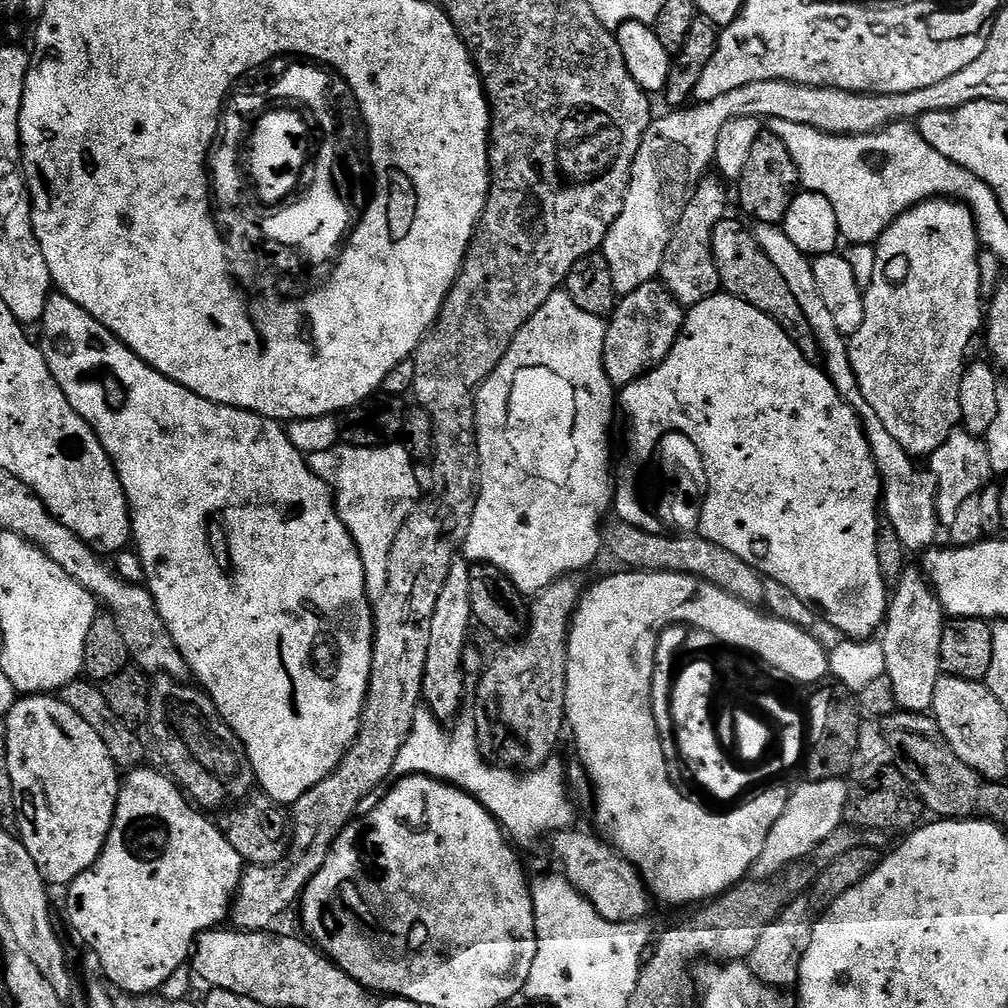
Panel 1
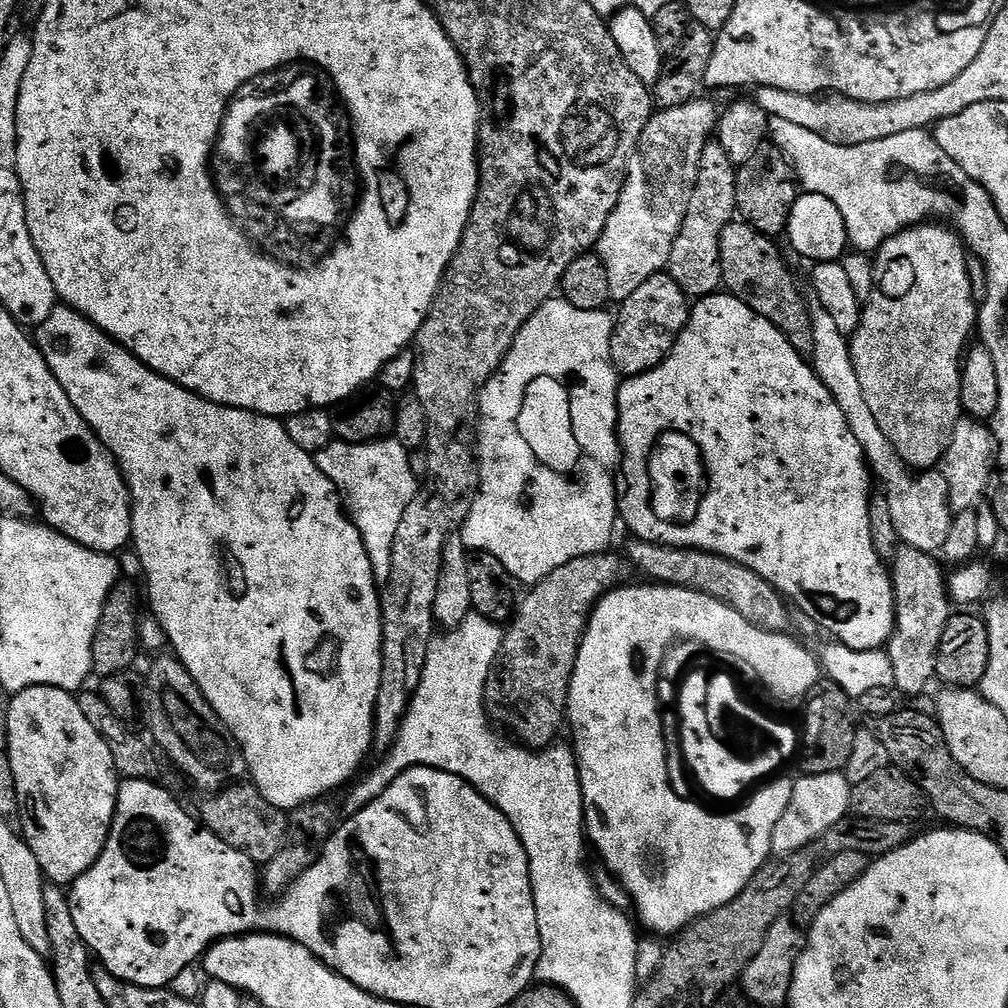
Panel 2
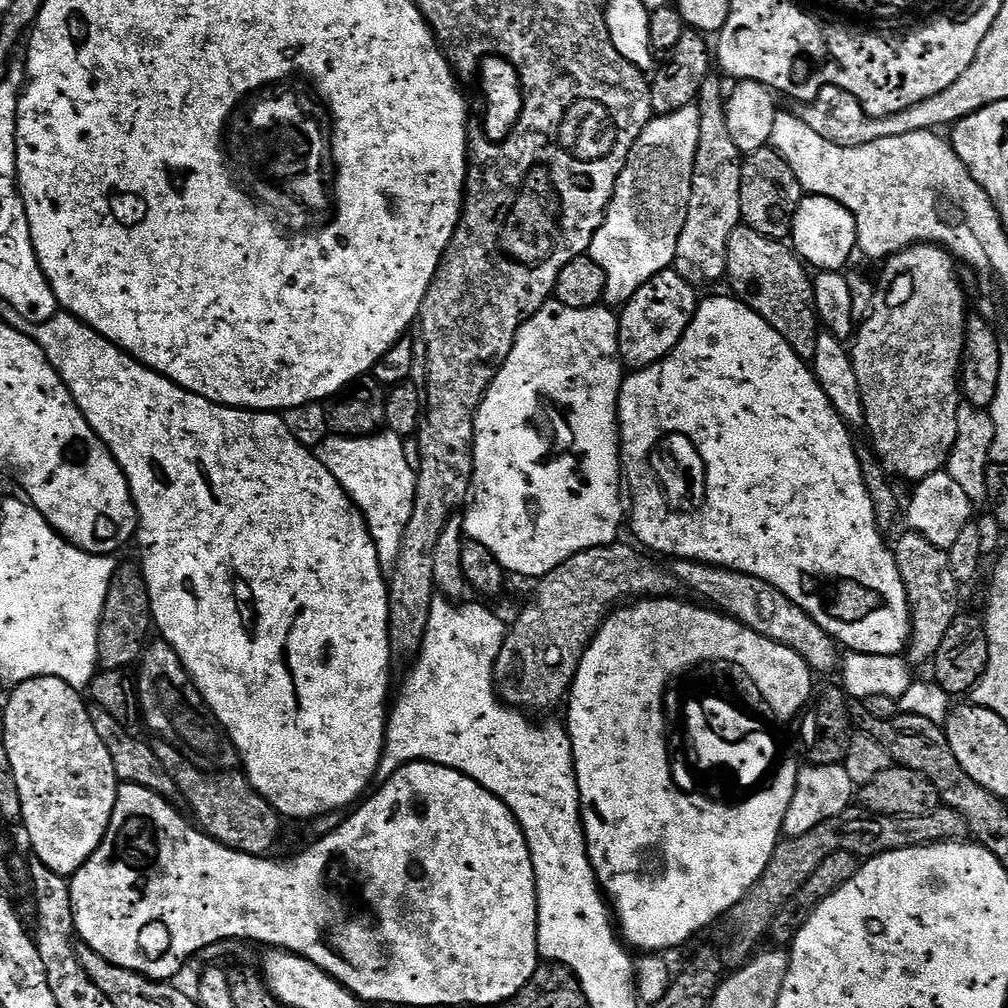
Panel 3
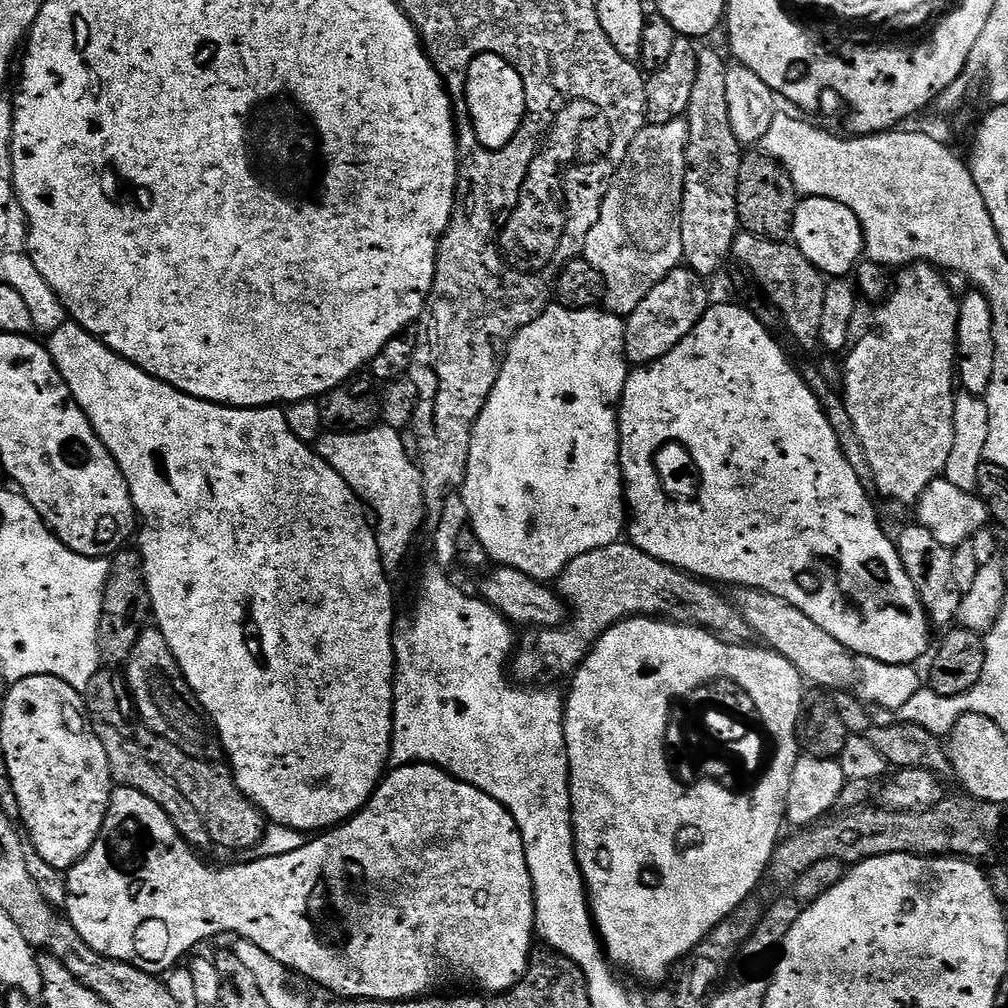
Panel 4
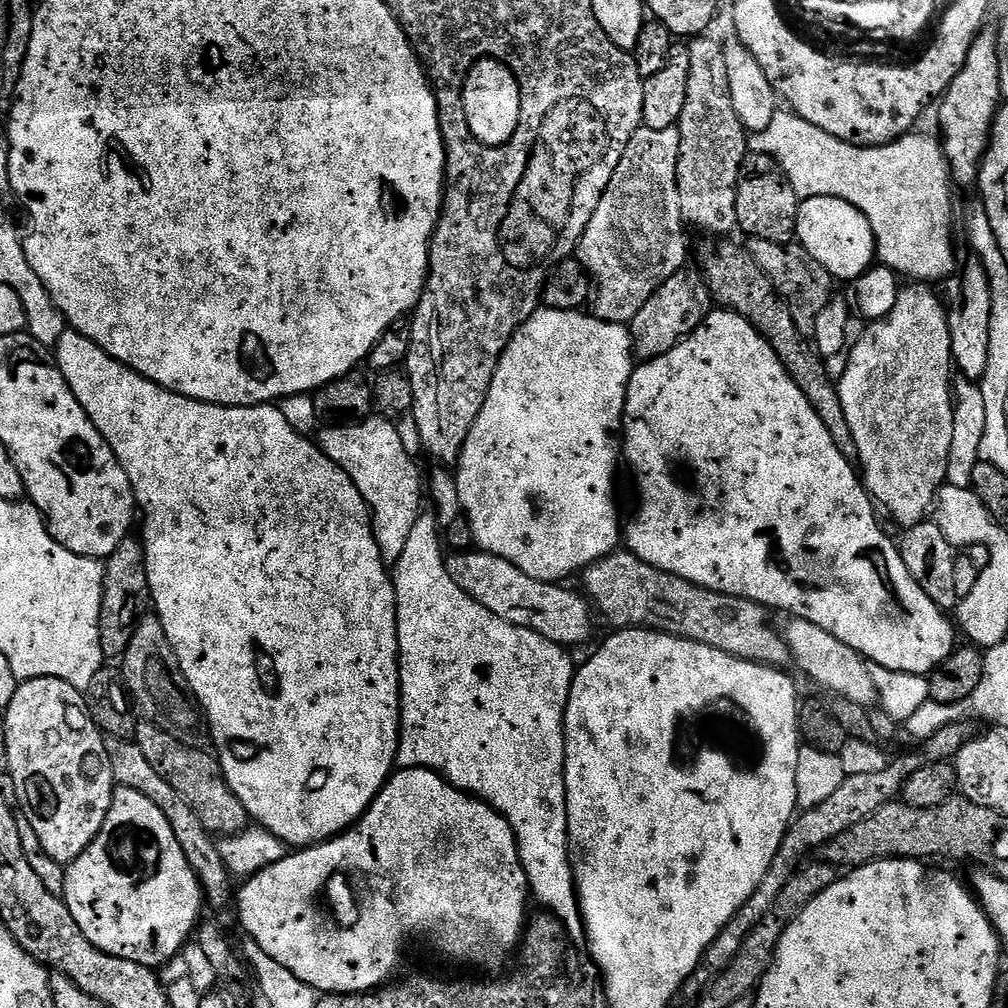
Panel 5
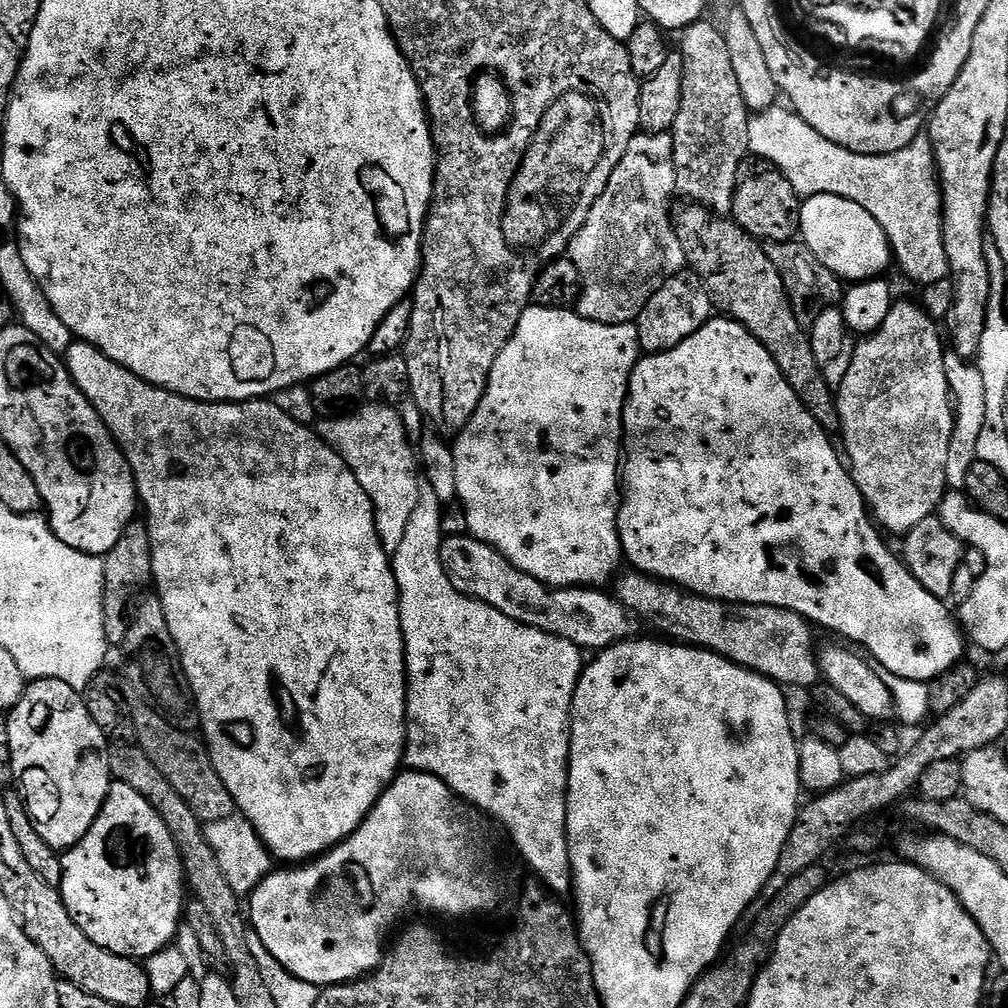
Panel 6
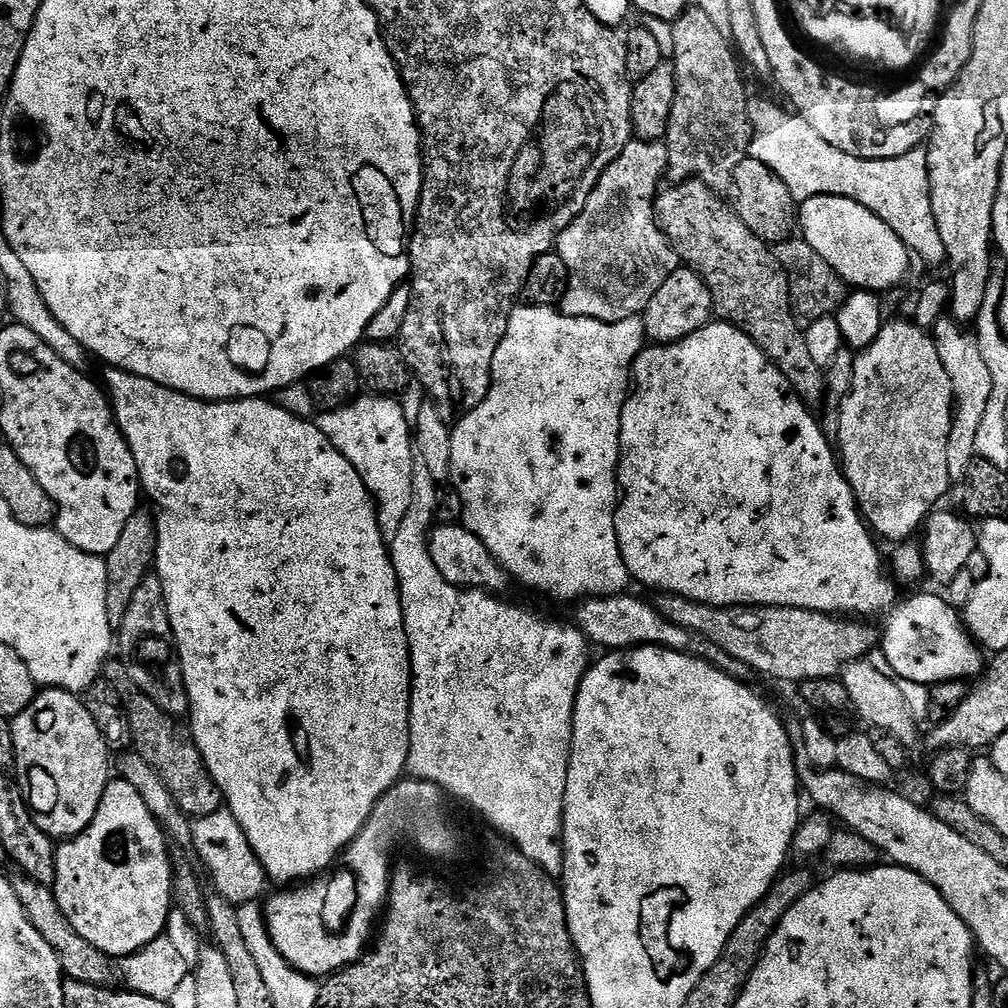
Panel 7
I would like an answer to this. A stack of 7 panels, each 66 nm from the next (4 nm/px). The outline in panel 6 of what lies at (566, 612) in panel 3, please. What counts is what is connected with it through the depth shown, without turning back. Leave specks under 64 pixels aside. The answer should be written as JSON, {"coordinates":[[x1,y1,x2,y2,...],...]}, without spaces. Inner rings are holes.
{"coordinates":[[621,571,615,581,616,599,643,623,645,620,658,631,665,632,660,633,665,637,727,656,733,664,759,672,781,686,793,684,796,688,808,690,821,679,818,652,812,649,813,625,797,612,778,606,731,604,706,598,666,580,647,576,645,572,627,571]]}

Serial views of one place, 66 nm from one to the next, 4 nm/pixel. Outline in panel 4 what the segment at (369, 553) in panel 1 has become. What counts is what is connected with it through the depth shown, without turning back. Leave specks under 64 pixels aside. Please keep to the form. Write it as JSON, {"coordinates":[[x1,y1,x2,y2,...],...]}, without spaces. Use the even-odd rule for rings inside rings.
{"coordinates":[[373,426,362,432,325,431,315,442,314,450,347,484,356,491,364,503,376,529,378,554,385,572,395,574,400,563,408,556,420,519,426,516,424,506,424,477,421,469,408,457,408,448,395,428]]}

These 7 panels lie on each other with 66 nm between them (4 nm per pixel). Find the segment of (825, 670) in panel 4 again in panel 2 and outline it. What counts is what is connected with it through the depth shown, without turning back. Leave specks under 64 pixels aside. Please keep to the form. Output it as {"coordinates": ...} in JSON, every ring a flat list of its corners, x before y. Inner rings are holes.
{"coordinates":[[635,538,629,541,626,560,635,571,637,568,644,575,641,577,657,584,673,584,686,590,698,590,710,594,718,602,728,604,738,614,742,614,742,618,746,618,746,622,750,622,755,628,767,632,789,631,789,605,776,591,776,587,763,580,758,574,754,574,754,570,730,558,722,558,718,554,710,554,697,548,671,548,668,544,655,544]]}

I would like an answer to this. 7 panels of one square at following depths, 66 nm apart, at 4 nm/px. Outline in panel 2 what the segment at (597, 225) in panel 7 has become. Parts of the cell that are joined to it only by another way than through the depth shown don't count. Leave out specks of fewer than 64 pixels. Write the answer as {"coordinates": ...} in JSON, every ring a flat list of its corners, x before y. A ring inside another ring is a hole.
{"coordinates":[[704,99,657,111,628,158,620,197,598,241,598,255,610,278,613,301,630,298,646,278,668,267,674,238,678,238,678,230,690,206,702,150,718,128,718,108]]}

